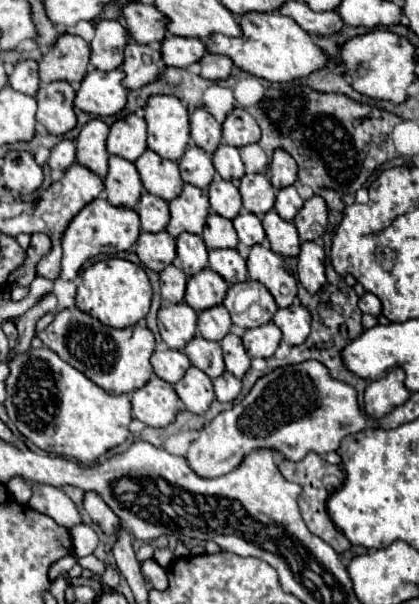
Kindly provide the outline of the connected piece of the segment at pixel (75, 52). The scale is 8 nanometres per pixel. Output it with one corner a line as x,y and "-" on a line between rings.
61,35
39,61
41,83
67,81
77,85
89,69
89,45
77,35

